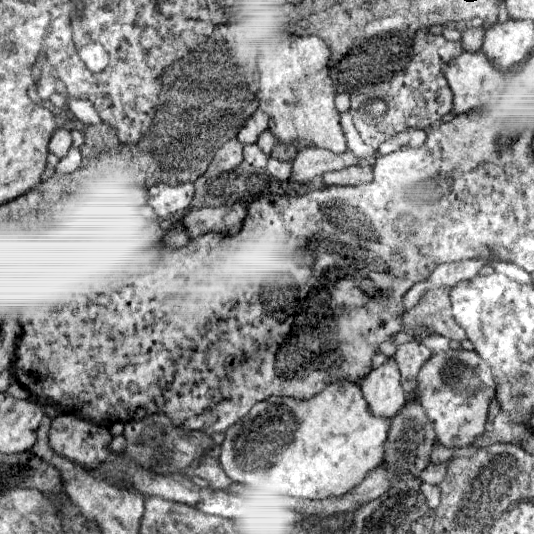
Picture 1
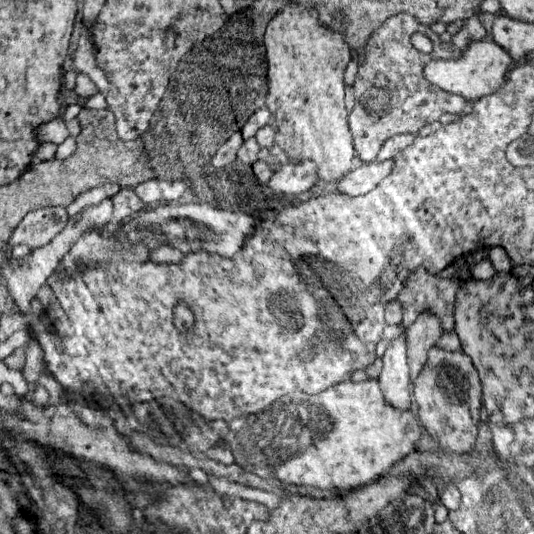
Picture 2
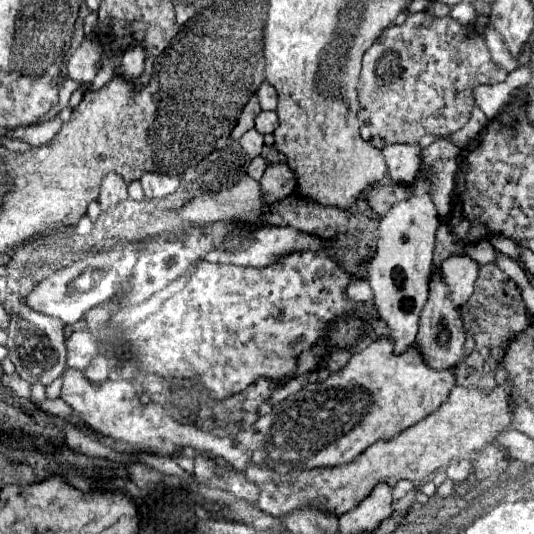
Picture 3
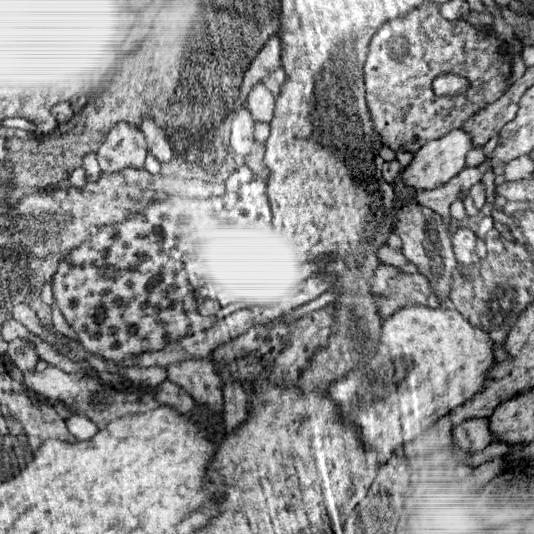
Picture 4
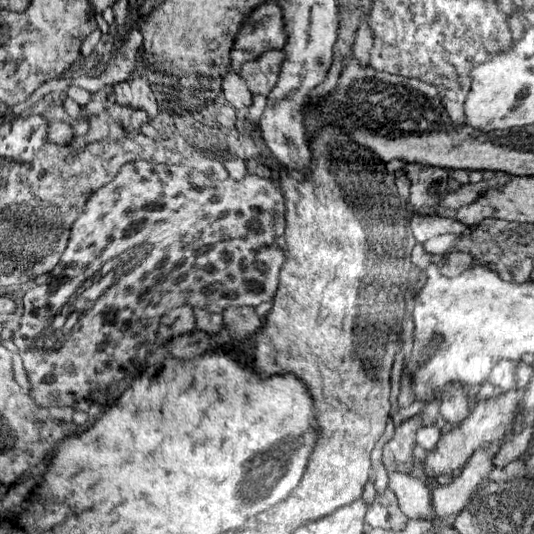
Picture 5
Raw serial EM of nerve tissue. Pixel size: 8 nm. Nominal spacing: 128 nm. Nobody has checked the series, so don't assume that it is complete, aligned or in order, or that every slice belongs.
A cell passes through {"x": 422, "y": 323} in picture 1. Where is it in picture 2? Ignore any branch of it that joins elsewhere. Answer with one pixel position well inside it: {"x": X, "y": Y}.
{"x": 421, "y": 293}

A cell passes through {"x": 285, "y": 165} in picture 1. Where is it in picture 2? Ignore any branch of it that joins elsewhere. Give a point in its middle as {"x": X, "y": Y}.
{"x": 263, "y": 173}

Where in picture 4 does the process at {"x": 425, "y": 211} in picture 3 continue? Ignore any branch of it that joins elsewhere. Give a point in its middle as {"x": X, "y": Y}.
{"x": 438, "y": 162}

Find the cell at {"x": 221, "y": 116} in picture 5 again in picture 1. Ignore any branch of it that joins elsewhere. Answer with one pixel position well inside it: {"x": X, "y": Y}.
{"x": 253, "y": 154}

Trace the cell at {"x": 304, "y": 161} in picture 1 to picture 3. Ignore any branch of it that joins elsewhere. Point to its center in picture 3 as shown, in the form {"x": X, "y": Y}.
{"x": 278, "y": 182}

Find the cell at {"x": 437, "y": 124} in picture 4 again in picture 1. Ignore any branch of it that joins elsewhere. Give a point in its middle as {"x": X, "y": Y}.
{"x": 417, "y": 97}

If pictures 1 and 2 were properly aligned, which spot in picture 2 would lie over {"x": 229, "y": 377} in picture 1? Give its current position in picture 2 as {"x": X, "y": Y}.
{"x": 235, "y": 380}

